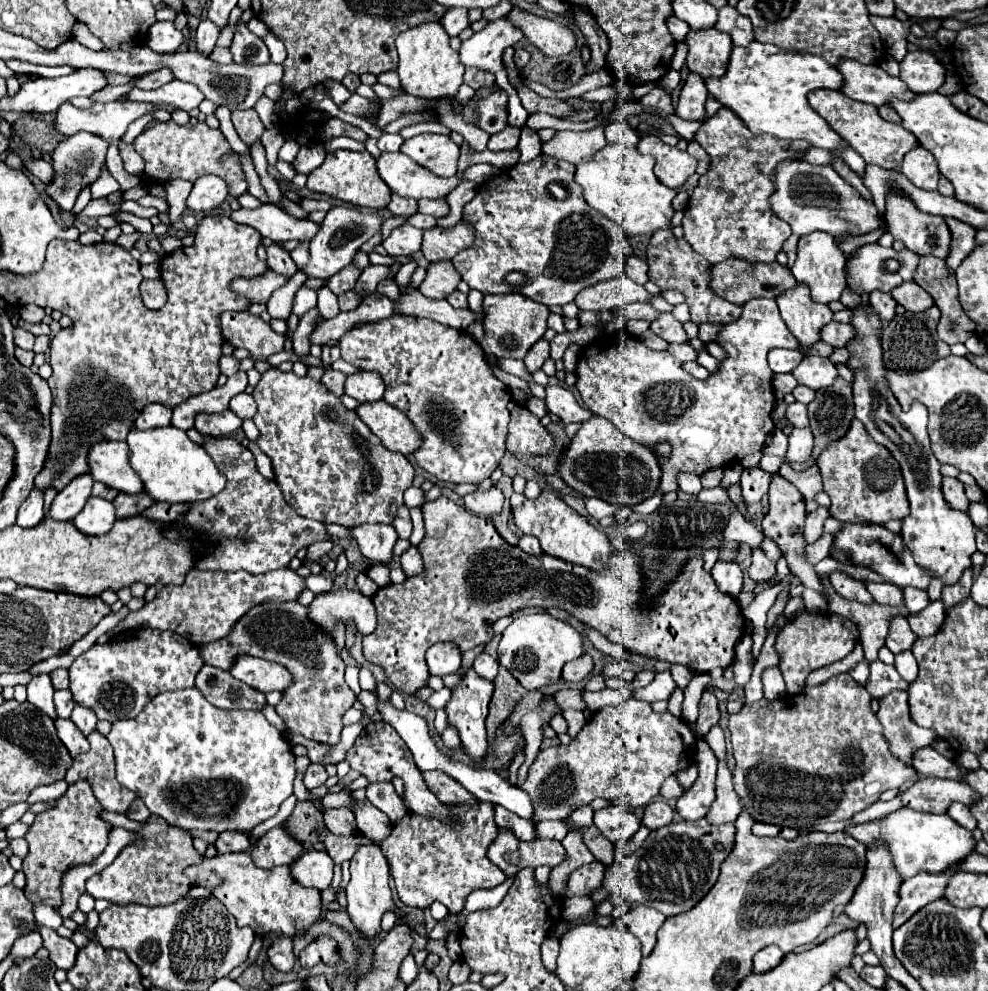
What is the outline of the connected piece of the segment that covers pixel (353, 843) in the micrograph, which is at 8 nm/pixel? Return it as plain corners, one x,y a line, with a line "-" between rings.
324,834
324,844
328,854
336,864
342,864
344,860
350,860
358,848
358,844
366,844
366,838
362,834
354,836
334,836
334,834

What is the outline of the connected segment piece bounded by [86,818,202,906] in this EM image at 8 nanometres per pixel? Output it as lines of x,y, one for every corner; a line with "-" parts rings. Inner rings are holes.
150,820
144,828
144,842
134,842
126,846
118,860
114,860
108,868
104,868
100,874
94,874
86,882
86,892
94,898
110,900
112,904
144,904
144,906
160,906
160,904
172,904
178,900
178,896
186,894
194,882
188,880
188,876
182,872
186,866
198,864
202,856
194,850
192,838
186,830
174,828
168,822

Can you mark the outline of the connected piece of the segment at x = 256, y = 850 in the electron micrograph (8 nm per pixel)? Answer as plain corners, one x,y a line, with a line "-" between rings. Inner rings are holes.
286,820
284,824
280,824
280,826
276,826
276,828
272,828
270,832
266,832
266,834
254,844
250,856
252,856
252,860
254,860
254,864
256,864
258,868
274,868
274,866
282,866
282,864
292,864
292,862
298,860
298,856
304,852
302,842
296,840
296,838
286,830
286,824
288,824
288,820

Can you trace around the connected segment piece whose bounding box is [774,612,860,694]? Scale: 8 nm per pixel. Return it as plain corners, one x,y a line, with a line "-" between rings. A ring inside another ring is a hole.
804,612
796,618
792,618
780,632
774,644
774,650
780,656
780,670
786,682
786,688
790,694
798,694
804,688
804,680
806,676
820,668
820,666
828,666
832,662
842,660
846,654
849,654
855,643
860,639
860,631
857,624
846,618
836,618
834,614
826,614
826,616
816,616
810,612

